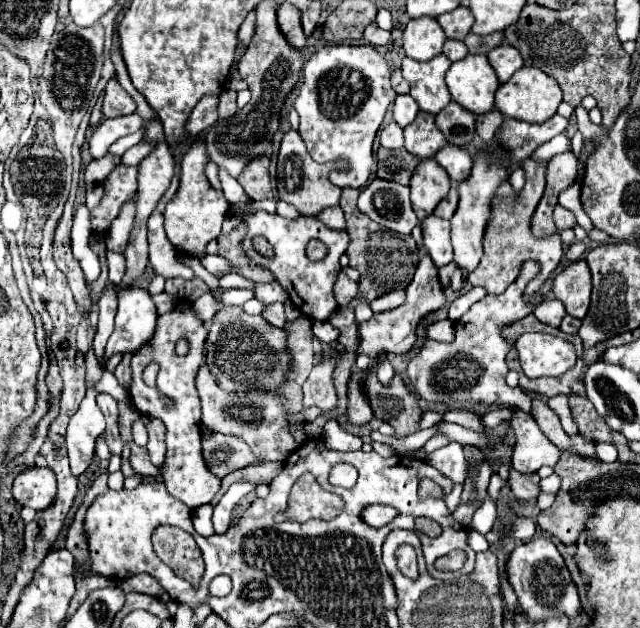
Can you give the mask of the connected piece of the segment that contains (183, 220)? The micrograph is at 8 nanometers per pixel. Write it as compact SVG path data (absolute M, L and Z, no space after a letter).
M196 141L190 151L182 159L182 173L180 173L180 187L174 195L174 199L166 205L164 213L164 229L174 247L180 251L202 257L204 247L208 241L216 239L222 231L222 223L230 213L230 203L210 185L210 181L204 175L208 155L206 155L206 145L202 141Z

